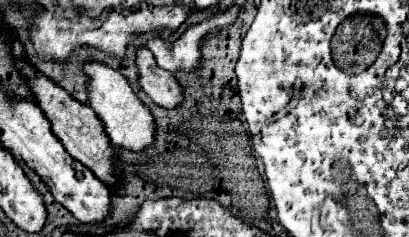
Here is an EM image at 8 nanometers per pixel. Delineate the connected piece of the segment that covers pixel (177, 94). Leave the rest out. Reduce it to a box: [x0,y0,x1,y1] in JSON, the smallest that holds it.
[138,49,182,109]

